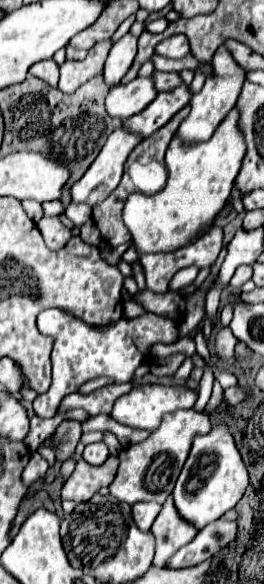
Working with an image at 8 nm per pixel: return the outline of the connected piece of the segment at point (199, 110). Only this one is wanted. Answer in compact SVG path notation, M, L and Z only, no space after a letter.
M219 47L215 51L211 63L213 63L213 75L205 81L203 89L197 95L193 95L191 113L185 117L185 121L181 123L181 127L175 133L175 137L179 137L183 145L195 145L199 141L211 139L217 125L235 107L235 101L237 101L239 91L241 91L241 83L245 81L245 71L235 63L235 59L231 57L231 53L225 47Z

